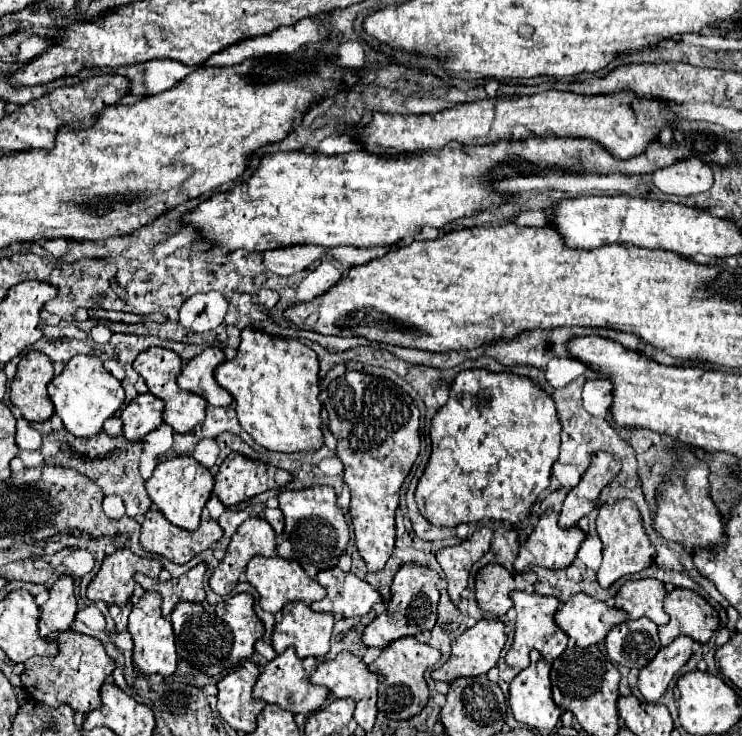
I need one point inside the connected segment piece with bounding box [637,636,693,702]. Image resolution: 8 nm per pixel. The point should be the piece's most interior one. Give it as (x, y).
(653, 680)

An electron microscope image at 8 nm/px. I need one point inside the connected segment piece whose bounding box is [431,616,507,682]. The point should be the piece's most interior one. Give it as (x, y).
(476, 651)

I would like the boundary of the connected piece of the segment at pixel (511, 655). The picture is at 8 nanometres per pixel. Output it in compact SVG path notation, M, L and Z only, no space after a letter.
M515 590L511 594L513 600L513 608L517 610L517 618L515 618L515 638L513 638L513 646L507 652L505 660L511 668L515 670L523 670L525 666L529 666L529 652L535 648L539 650L539 654L545 660L555 660L557 656L563 654L563 650L567 648L567 634L553 622L553 614L559 608L557 598L553 596L541 596L535 592L519 592Z

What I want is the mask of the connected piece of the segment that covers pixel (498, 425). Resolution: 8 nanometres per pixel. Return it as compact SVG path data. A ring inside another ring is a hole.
M483 368L463 370L451 384L449 402L441 406L431 420L429 436L433 452L415 490L419 512L433 526L447 528L453 528L461 522L479 522L485 516L489 520L521 524L527 520L527 512L535 504L537 496L549 486L551 466L559 456L559 434L561 424L553 398L529 378L507 372L487 372ZM463 394L471 394L471 410L461 406L459 400Z

